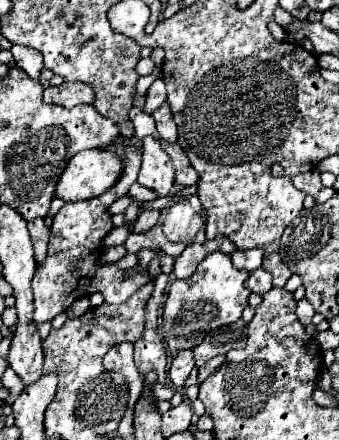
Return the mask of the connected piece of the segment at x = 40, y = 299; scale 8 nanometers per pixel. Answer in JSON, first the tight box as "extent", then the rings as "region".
{"extent":[32,149,152,323],"region":[[[128,149],[124,159],[124,173],[122,181],[114,185],[114,189],[108,189],[106,195],[84,199],[84,201],[70,201],[64,203],[64,207],[56,213],[52,223],[52,235],[50,235],[50,253],[46,257],[46,265],[40,265],[36,269],[32,291],[34,291],[34,321],[46,323],[52,321],[56,315],[64,313],[76,299],[102,293],[106,303],[124,303],[130,295],[134,295],[142,285],[150,283],[152,277],[148,273],[148,267],[136,271],[134,275],[126,275],[128,271],[122,271],[116,263],[102,263],[100,255],[104,249],[104,237],[110,233],[112,215],[106,211],[116,199],[128,195],[128,189],[132,183],[136,183],[140,171],[140,151]]]}

